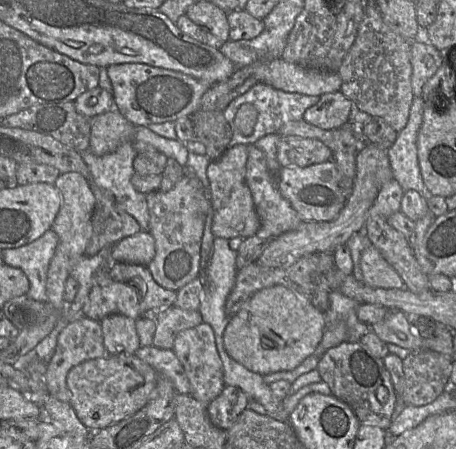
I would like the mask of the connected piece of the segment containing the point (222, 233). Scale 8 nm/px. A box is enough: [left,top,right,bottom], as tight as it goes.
[212,182,260,239]

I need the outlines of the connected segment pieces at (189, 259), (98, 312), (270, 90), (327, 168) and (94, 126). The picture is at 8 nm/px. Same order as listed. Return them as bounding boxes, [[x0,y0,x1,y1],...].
[[146,176,211,291],[82,269,147,321],[223,83,319,147],[278,159,347,222],[89,109,134,156]]

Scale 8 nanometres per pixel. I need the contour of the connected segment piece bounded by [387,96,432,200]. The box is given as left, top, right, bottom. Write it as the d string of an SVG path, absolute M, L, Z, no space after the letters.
M414 96L407 124L398 132L387 153L393 176L403 190L415 190L428 200L432 193L424 185L417 152L417 136L423 120L423 108L422 98Z

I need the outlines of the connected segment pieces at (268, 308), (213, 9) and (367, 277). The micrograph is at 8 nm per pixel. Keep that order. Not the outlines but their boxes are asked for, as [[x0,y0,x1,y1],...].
[[223,285,325,376],[186,1,229,43],[360,244,405,289]]

